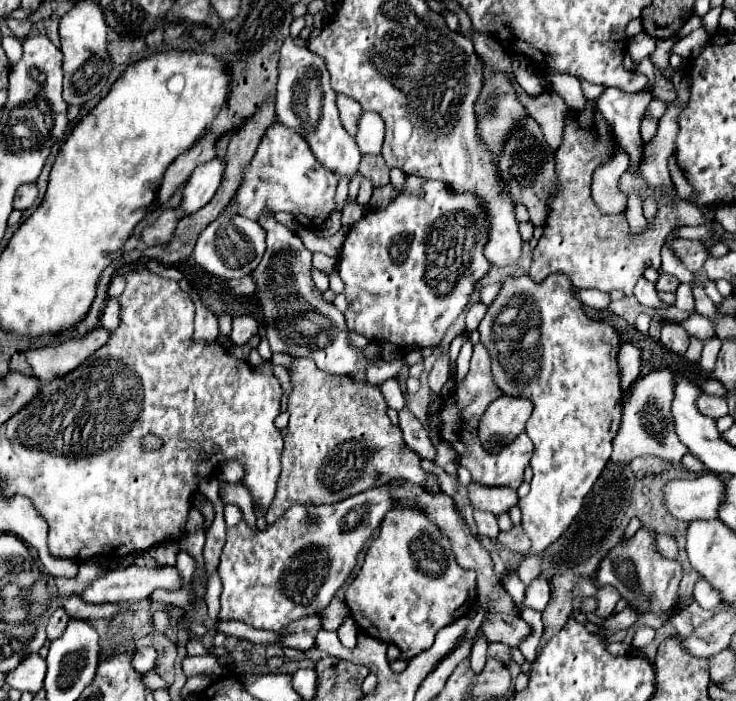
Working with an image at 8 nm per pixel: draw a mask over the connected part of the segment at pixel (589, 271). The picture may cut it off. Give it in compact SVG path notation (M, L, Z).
M587 104L587 110L579 114L571 114L565 124L563 144L555 152L555 166L557 166L557 190L553 196L553 206L547 216L545 234L541 236L537 248L533 250L533 262L529 276L535 282L547 278L549 274L565 274L569 276L575 290L581 288L597 288L603 292L621 290L625 296L633 294L637 280L643 276L645 262L651 261L656 270L661 267L661 246L669 230L677 226L697 226L703 224L711 228L711 222L705 222L701 212L695 206L683 202L677 194L673 194L677 208L671 210L669 200L659 200L659 210L655 220L647 226L647 230L633 238L629 236L629 224L625 216L605 216L599 212L591 195L591 174L597 164L605 162L607 156L615 148L615 138L611 128L607 126L605 118Z

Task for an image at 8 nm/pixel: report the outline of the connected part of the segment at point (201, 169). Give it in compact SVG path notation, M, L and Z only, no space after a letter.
M213 158L211 162L197 166L195 172L191 174L185 190L183 190L183 210L185 214L197 212L203 208L213 194L217 192L221 178L225 172L225 160L223 158Z

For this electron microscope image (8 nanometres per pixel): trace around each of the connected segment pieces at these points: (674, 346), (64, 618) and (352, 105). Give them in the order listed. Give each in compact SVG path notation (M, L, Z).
M661 322L661 344L675 354L685 354L689 336L679 322Z
M63 608L55 610L55 614L49 618L49 624L47 624L47 638L59 638L67 622L69 622L69 616L65 614L65 610Z
M343 94L337 96L337 106L339 106L343 128L347 130L347 134L355 136L357 134L357 122L359 122L359 116L361 116L363 108L359 106L359 102L355 102L353 98L343 96Z

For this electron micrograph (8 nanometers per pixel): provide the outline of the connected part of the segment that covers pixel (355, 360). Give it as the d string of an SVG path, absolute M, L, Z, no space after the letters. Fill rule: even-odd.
M263 212L259 218L259 226L263 226L265 236L267 236L267 250L263 254L263 260L259 264L259 268L255 268L253 276L257 282L257 298L261 302L261 310L265 316L265 328L267 328L267 340L271 344L273 352L285 352L291 356L305 356L311 358L323 372L327 374L353 374L357 370L363 370L367 376L367 382L371 386L379 386L389 378L395 378L397 372L403 368L403 360L399 362L385 362L381 358L369 360L361 348L355 348L349 340L349 330L345 324L343 314L327 300L323 300L323 292L315 288L313 280L311 280L311 252L303 246L303 242L299 240L299 236L295 232L291 232L289 228L285 228L283 224L279 224L275 220L275 216L271 212Z

